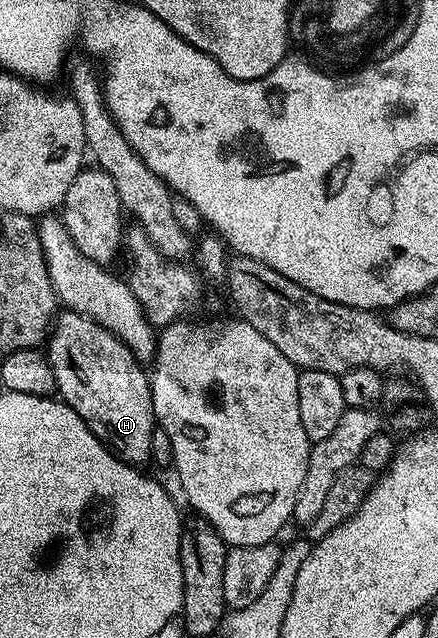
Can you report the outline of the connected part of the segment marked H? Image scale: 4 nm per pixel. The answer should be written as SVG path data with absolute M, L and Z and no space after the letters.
M62 311L47 337L47 359L57 383L55 392L126 464L145 466L153 455L153 399L146 369L111 330L78 312Z

